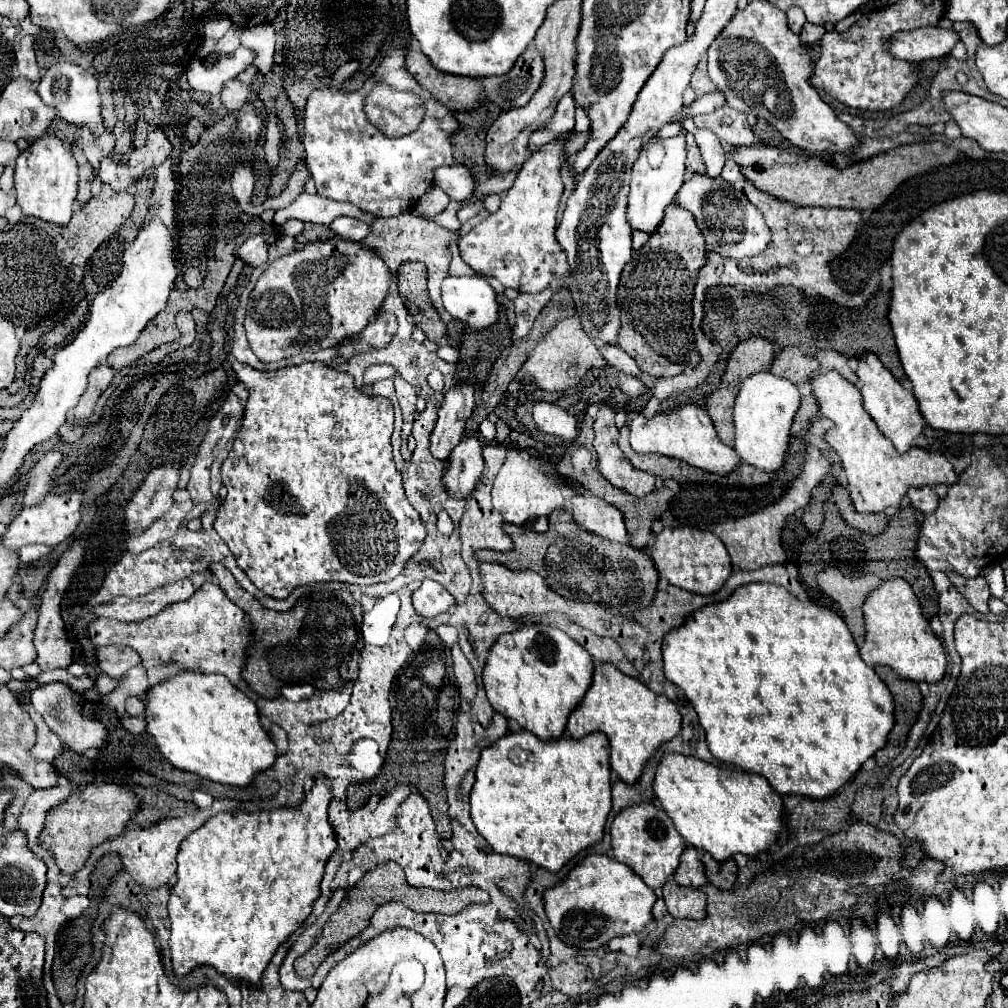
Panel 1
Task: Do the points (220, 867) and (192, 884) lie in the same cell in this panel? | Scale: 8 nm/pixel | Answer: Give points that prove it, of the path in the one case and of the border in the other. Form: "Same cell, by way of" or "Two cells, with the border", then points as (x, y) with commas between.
Same cell, by way of (205, 872)

